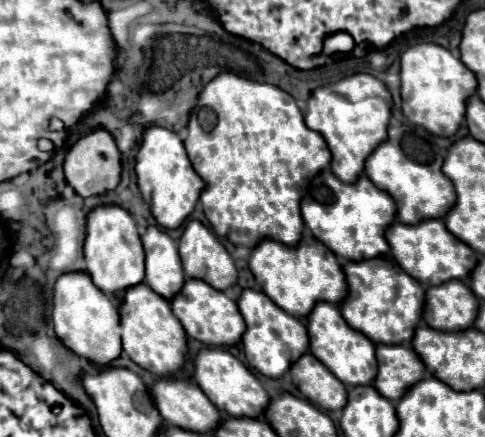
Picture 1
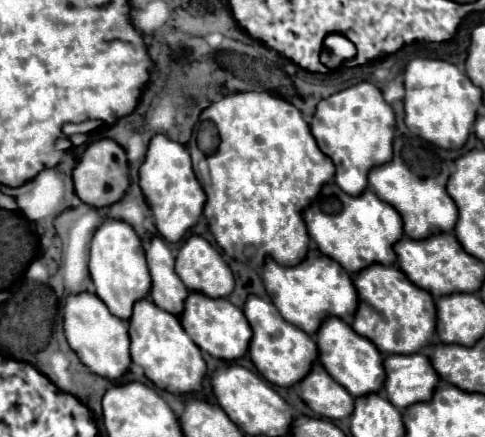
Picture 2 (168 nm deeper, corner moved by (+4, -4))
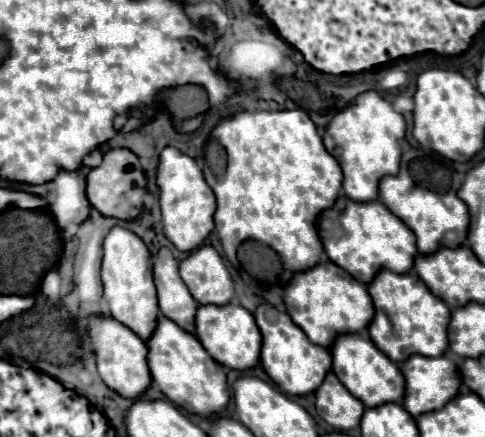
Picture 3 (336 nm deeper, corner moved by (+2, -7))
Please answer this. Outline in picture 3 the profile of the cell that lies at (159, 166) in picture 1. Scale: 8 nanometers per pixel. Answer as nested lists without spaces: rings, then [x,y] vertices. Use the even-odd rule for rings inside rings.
[[[168,146],[160,154],[160,162],[156,168],[156,184],[160,188],[160,210],[166,238],[182,252],[198,248],[214,228],[212,214],[216,210],[214,192],[206,184],[202,170],[190,156],[182,154],[178,148]]]

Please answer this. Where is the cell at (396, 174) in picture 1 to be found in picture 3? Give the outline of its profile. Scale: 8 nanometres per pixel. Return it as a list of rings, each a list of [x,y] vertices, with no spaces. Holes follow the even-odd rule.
[[[402,166],[396,176],[384,176],[380,180],[378,192],[382,204],[386,204],[386,208],[390,208],[390,212],[394,212],[414,232],[420,254],[432,254],[438,248],[458,248],[464,244],[468,234],[468,208],[454,188],[442,194],[420,188],[410,178],[406,166]]]

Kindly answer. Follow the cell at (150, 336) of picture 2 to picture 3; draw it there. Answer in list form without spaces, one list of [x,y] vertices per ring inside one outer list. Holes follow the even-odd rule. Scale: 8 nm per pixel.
[[[158,316],[156,328],[152,336],[146,340],[146,346],[148,346],[146,362],[152,380],[174,404],[182,406],[186,412],[204,416],[216,414],[222,408],[226,408],[230,400],[226,374],[222,372],[222,366],[210,358],[210,354],[202,348],[202,344],[194,334],[178,328],[178,324],[166,320],[166,316]]]

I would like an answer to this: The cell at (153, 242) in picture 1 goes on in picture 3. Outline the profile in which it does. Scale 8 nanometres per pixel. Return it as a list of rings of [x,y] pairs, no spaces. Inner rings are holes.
[[[160,248],[154,256],[154,284],[158,288],[160,312],[174,320],[186,332],[194,332],[194,314],[198,302],[178,274],[178,260],[168,248]]]

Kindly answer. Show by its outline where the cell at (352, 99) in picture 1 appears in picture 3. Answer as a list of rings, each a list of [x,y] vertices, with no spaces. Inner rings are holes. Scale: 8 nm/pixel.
[[[368,90],[358,94],[346,108],[334,114],[328,122],[326,132],[322,136],[326,150],[338,160],[343,173],[342,188],[350,200],[374,200],[378,198],[378,180],[382,176],[396,175],[399,172],[403,148],[400,142],[405,139],[406,124],[402,114],[398,114],[388,100],[384,100],[378,92]]]

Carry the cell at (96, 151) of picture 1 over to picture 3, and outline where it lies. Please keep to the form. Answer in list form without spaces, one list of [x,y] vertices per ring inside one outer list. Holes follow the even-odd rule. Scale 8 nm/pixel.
[[[112,148],[104,154],[102,164],[92,168],[86,176],[86,196],[90,204],[104,216],[114,216],[122,220],[134,220],[142,210],[142,198],[146,194],[144,170],[138,162],[138,156],[126,148]]]

